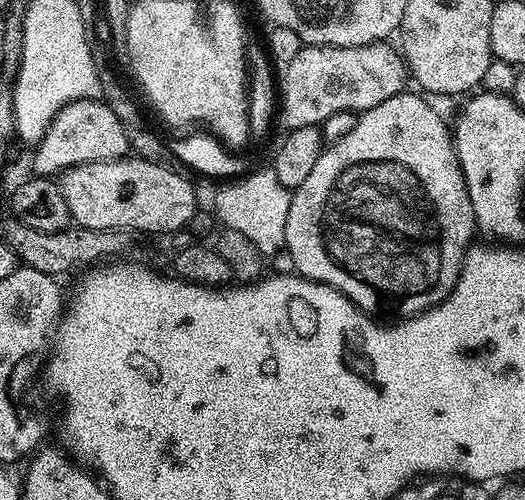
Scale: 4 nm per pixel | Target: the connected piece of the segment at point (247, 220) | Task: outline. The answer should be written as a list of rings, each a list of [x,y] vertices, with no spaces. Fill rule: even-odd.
[[[267,166],[252,172],[228,183],[229,186],[216,194],[213,204],[224,227],[247,236],[263,256],[273,256],[280,253],[286,245],[285,220],[288,218],[291,194],[277,180],[274,167]]]

